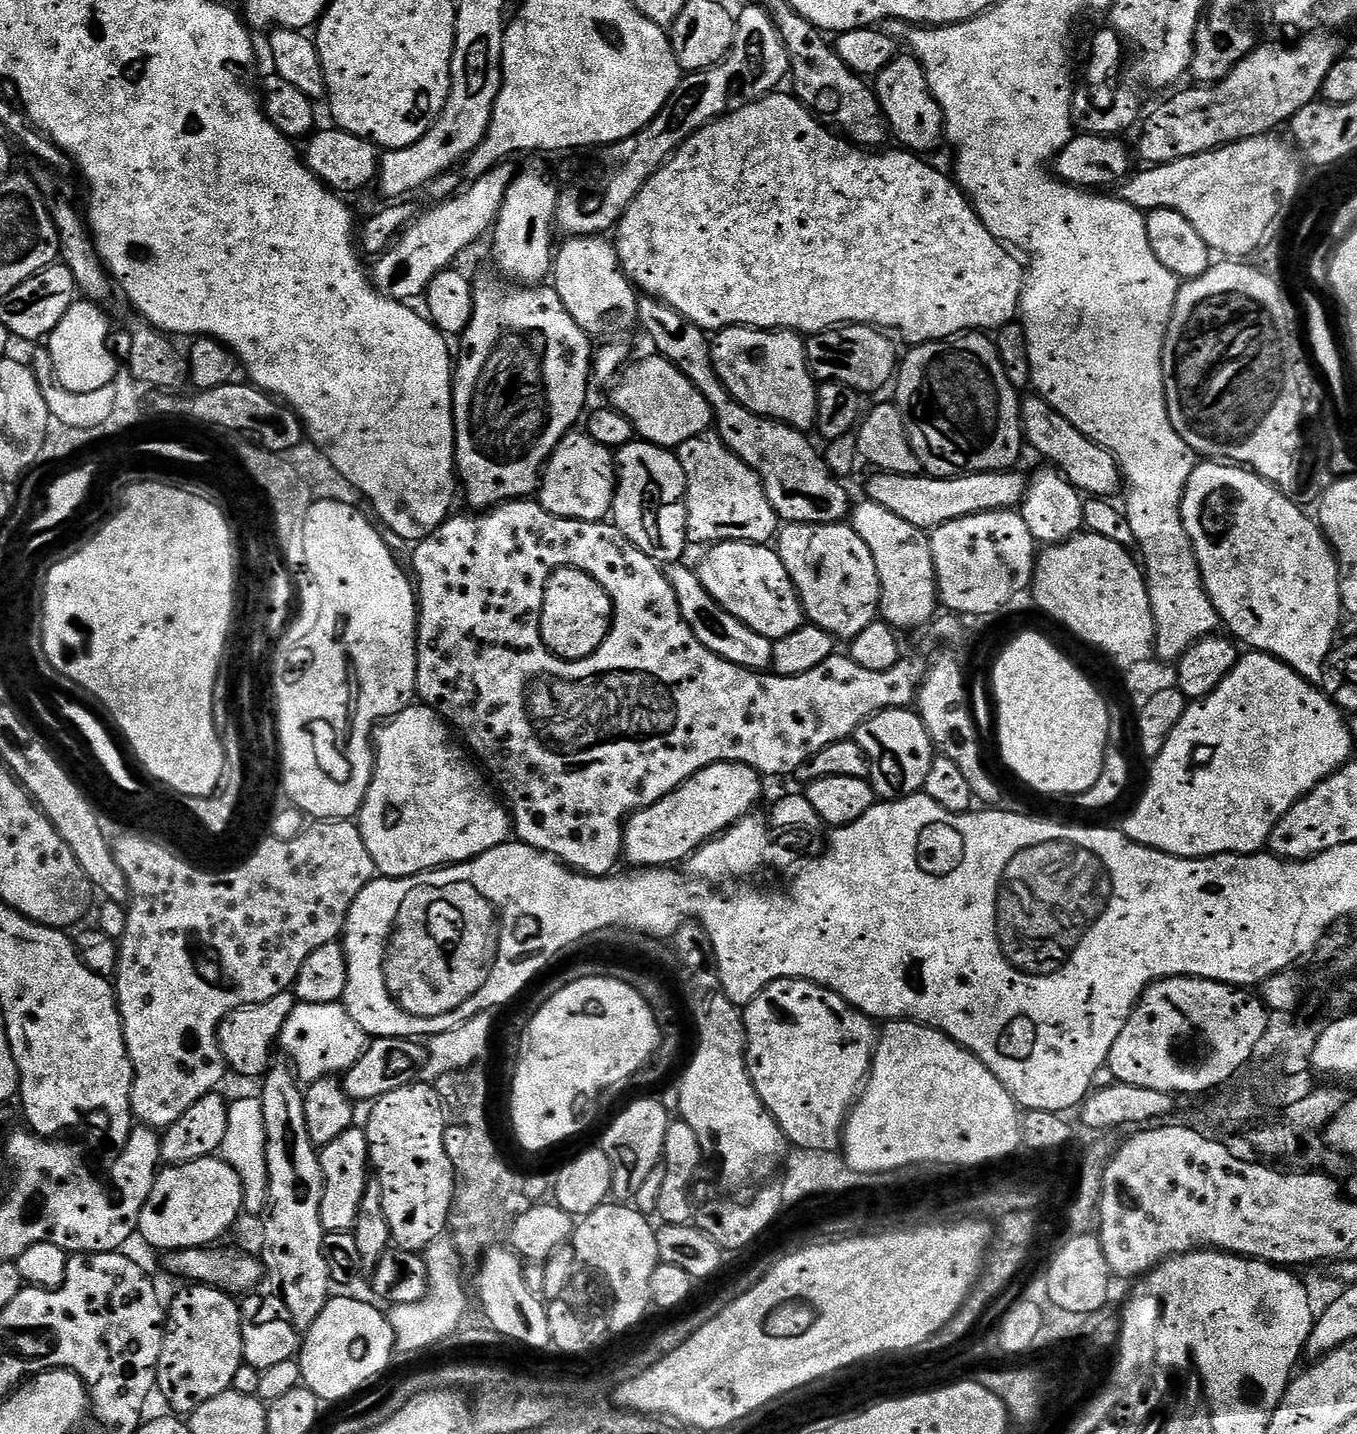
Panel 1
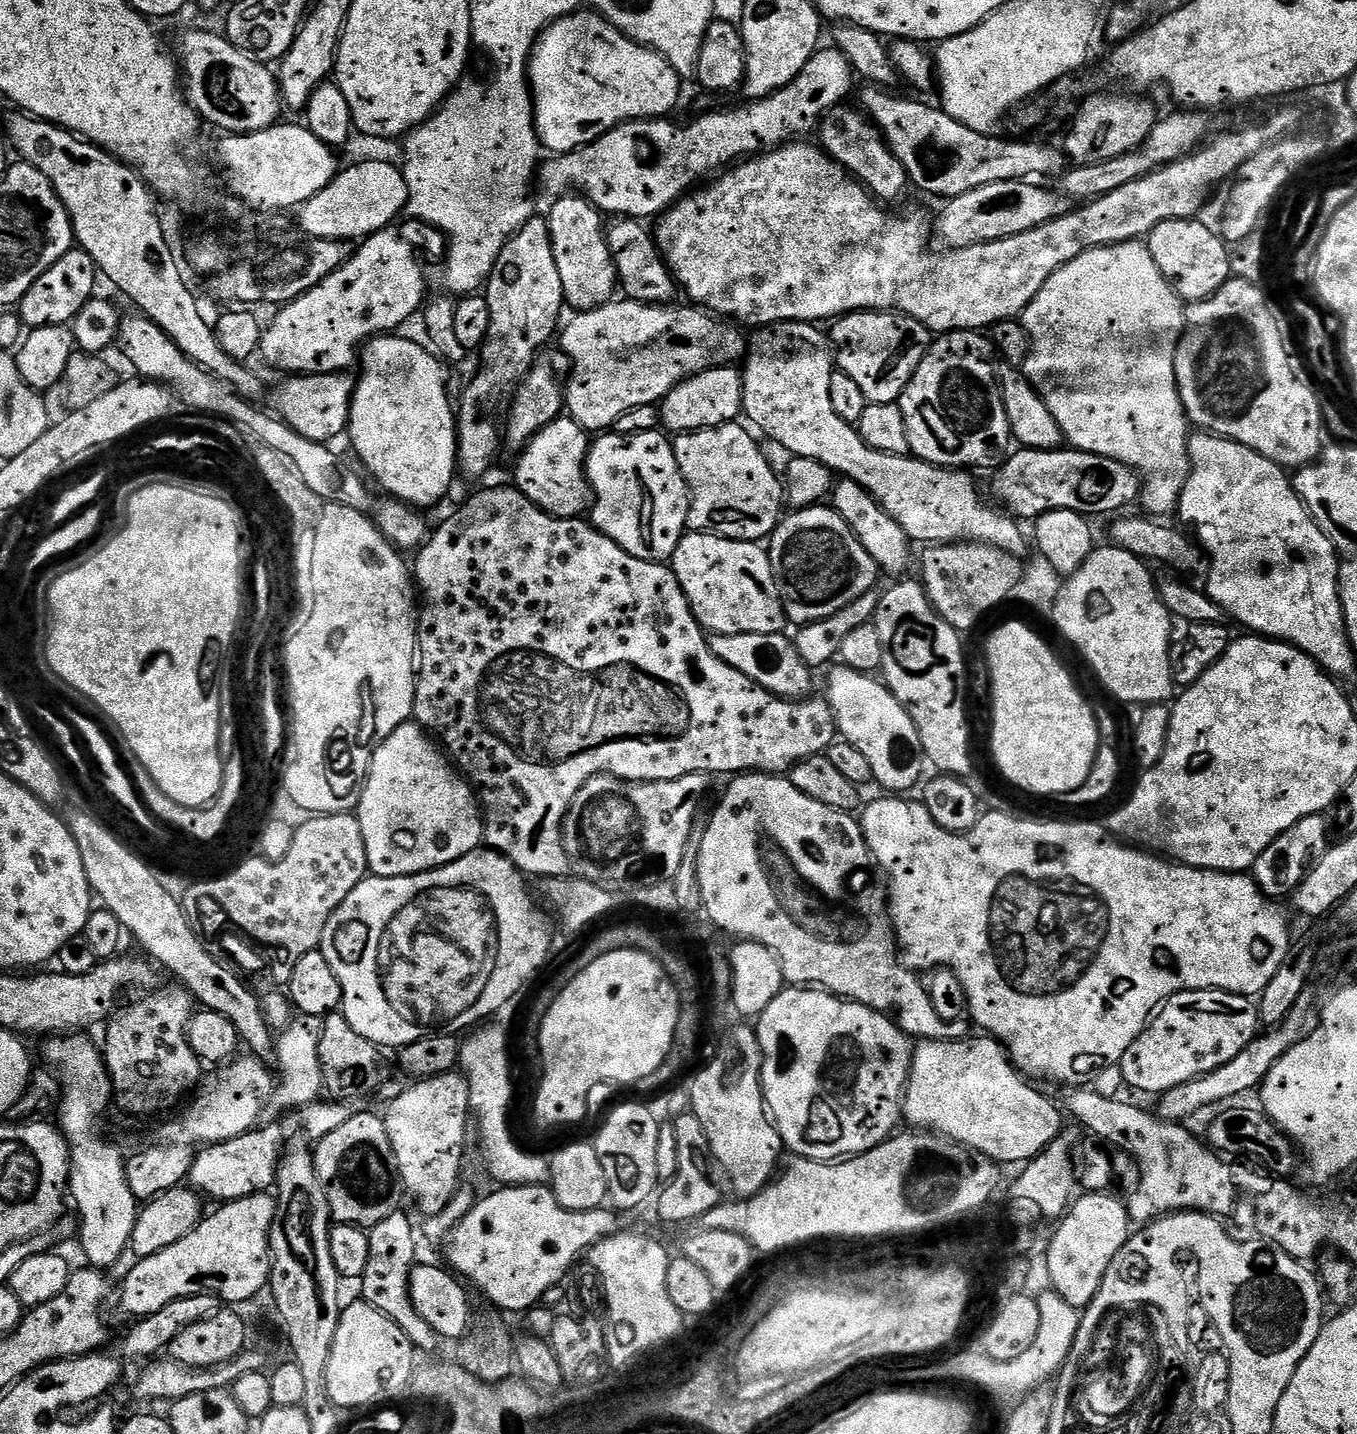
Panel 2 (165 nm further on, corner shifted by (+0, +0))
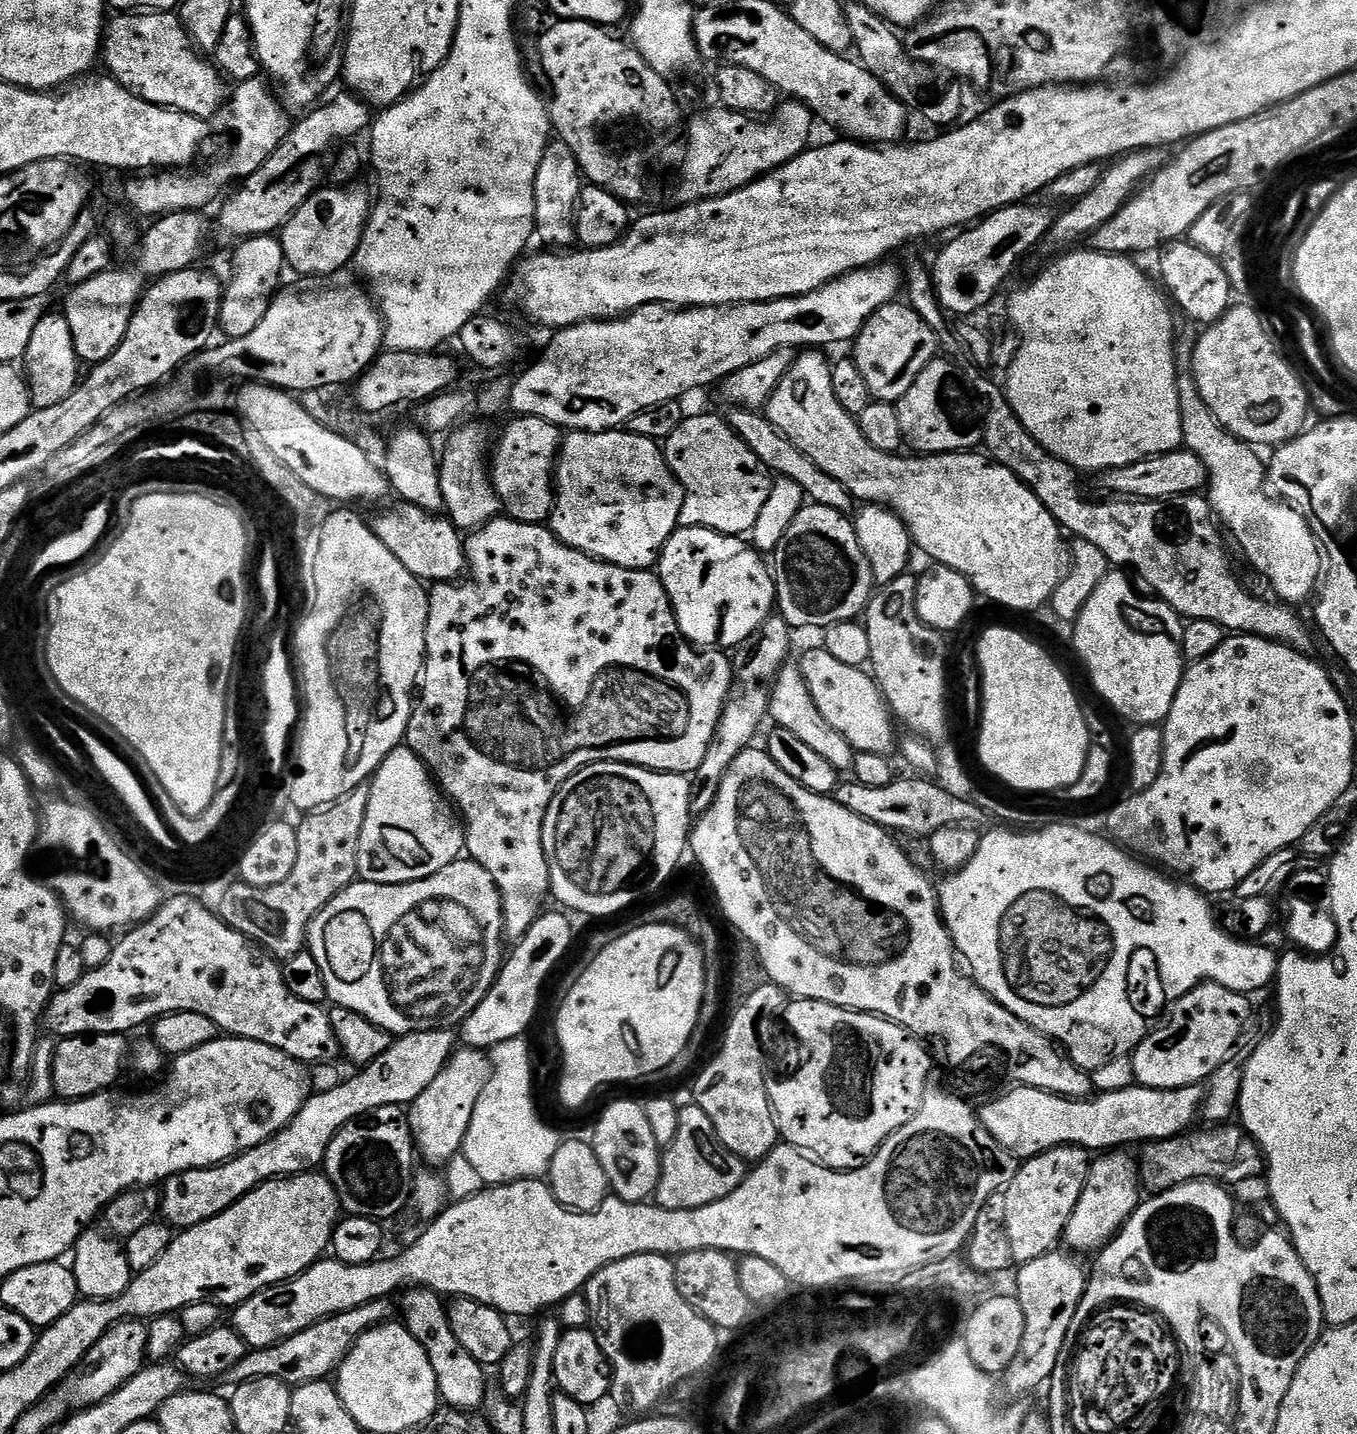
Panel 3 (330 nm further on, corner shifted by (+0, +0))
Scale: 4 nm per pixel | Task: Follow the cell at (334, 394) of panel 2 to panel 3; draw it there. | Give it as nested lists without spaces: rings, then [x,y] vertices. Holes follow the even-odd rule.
[[[381,351],[376,361],[355,381],[356,406],[364,414],[370,412],[384,412],[387,408],[396,408],[399,404],[419,405],[442,392],[455,389],[456,379],[460,376],[460,368],[448,356],[440,356],[439,351],[434,352],[394,352]]]

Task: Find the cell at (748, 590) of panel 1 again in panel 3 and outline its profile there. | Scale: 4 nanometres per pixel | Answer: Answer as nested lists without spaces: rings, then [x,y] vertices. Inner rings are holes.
[[[680,528],[664,543],[658,575],[672,603],[680,633],[697,649],[735,649],[773,615],[773,573],[769,565],[764,565],[765,557],[744,542],[741,537],[722,536],[709,528]]]

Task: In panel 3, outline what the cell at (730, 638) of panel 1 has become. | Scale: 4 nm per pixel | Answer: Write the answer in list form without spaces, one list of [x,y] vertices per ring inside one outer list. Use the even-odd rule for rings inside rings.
[[[785,663],[777,674],[769,699],[768,716],[775,727],[790,730],[790,734],[795,734],[803,744],[810,746],[810,750],[815,750],[824,761],[830,762],[837,772],[844,774],[851,769],[857,751],[846,742],[846,738],[842,738],[842,734],[838,734],[838,730],[834,730],[834,726],[830,726],[830,722],[826,722],[826,718],[822,718],[818,706],[814,706],[814,698],[806,686],[806,678],[802,678],[799,663]]]

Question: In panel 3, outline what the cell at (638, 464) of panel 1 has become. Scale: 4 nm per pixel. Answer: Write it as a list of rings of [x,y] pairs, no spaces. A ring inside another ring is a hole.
[[[627,430],[577,432],[563,437],[554,473],[556,503],[552,505],[552,532],[571,548],[623,568],[651,569],[659,561],[664,543],[677,531],[684,497],[680,480],[668,468],[661,445]]]

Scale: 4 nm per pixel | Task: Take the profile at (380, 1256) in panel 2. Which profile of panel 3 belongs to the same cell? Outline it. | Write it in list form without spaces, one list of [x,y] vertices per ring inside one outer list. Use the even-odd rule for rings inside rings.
[[[412,1286],[400,1298],[398,1312],[404,1315],[402,1323],[410,1330],[410,1334],[414,1334],[414,1338],[418,1338],[422,1350],[426,1350],[430,1358],[430,1366],[434,1366],[434,1378],[438,1382],[441,1401],[450,1408],[479,1409],[484,1403],[486,1368],[471,1356],[470,1351],[466,1350],[462,1343],[458,1342],[458,1337],[451,1329],[449,1309],[440,1293],[431,1292],[429,1288]]]

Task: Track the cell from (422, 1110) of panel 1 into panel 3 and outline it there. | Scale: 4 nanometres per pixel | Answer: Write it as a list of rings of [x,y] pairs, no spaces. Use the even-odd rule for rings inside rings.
[[[461,1047],[453,1051],[452,1059],[442,1074],[438,1074],[438,1078],[434,1078],[434,1082],[430,1082],[430,1086],[426,1086],[426,1090],[422,1090],[422,1094],[418,1094],[416,1101],[407,1109],[412,1143],[415,1151],[424,1155],[428,1163],[425,1165],[443,1166],[454,1153],[463,1149],[474,1106],[478,1106],[478,1098],[491,1073],[492,1062],[487,1051]]]

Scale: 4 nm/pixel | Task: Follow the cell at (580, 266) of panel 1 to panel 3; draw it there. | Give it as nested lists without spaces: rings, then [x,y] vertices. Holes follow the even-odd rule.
[[[553,139],[546,146],[546,154],[542,154],[542,162],[538,162],[538,174],[534,178],[535,235],[541,236],[548,246],[564,250],[577,243],[576,204],[580,200],[581,187],[582,173],[574,150],[570,150],[564,140]]]

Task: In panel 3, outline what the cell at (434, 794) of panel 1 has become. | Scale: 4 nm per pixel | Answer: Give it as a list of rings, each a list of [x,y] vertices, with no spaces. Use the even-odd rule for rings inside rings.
[[[408,747],[395,748],[380,763],[380,767],[376,769],[368,784],[366,818],[362,822],[362,838],[358,842],[356,871],[359,879],[369,880],[375,884],[405,884],[430,878],[430,874],[438,874],[438,870],[461,859],[465,848],[461,821],[453,805],[438,787],[432,773],[428,771],[428,767]]]

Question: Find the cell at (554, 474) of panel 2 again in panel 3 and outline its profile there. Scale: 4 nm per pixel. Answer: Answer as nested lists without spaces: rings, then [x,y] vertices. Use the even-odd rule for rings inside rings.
[[[516,416],[513,421],[501,436],[499,433],[490,456],[492,485],[496,488],[507,519],[544,524],[551,517],[552,505],[556,503],[554,473],[560,454],[562,430],[558,425],[537,416]]]

